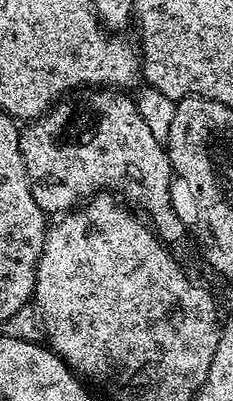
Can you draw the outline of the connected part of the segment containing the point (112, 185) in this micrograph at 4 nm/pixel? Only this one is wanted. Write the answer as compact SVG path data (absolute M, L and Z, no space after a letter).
M81 88L41 116L40 119L46 120L46 130L44 126L36 128L40 144L36 148L32 144L32 150L20 150L34 200L45 215L60 216L77 209L82 200L91 198L97 192L115 192L129 207L142 212L143 217L150 220L161 242L180 242L184 238L184 222L172 207L172 162L168 159L165 143L156 139L151 124L140 115L139 108L128 96L125 91L115 88Z

